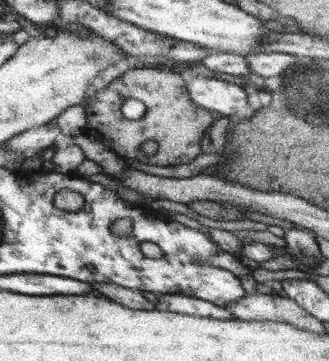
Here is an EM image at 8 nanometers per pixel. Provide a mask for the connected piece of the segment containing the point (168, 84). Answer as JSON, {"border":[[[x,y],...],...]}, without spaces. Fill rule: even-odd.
{"border":[[[155,66],[125,69],[121,76],[107,86],[100,85],[97,93],[84,101],[86,130],[97,131],[101,142],[124,159],[137,159],[147,165],[163,167],[191,163],[201,153],[203,135],[209,131],[213,121],[224,115],[193,103],[186,84],[187,78],[182,73],[159,70]],[[127,99],[138,99],[145,104],[147,113],[143,119],[125,119],[125,115],[121,113],[121,105]],[[150,139],[157,141],[159,147],[153,155],[142,151],[142,143]]]}

